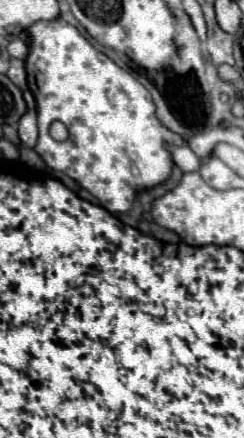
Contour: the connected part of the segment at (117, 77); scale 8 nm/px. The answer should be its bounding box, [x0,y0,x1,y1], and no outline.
[25,19,183,213]

